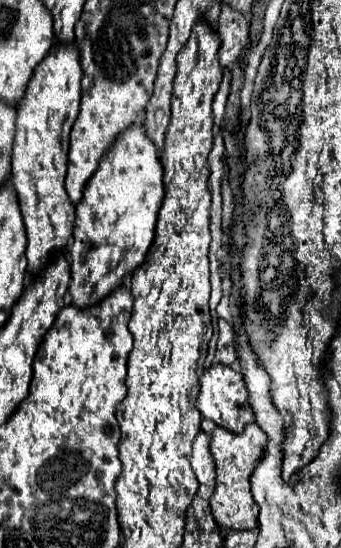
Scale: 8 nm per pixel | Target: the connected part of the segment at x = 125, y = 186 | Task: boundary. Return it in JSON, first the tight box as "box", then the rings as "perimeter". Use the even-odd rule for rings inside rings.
{"box":[68,124,164,308],"perimeter":[[[132,124],[110,146],[94,176],[76,204],[74,242],[68,248],[72,260],[72,280],[68,292],[76,308],[86,308],[122,286],[142,260],[154,240],[156,216],[164,198],[162,164],[154,142],[148,138],[144,124]]]}

